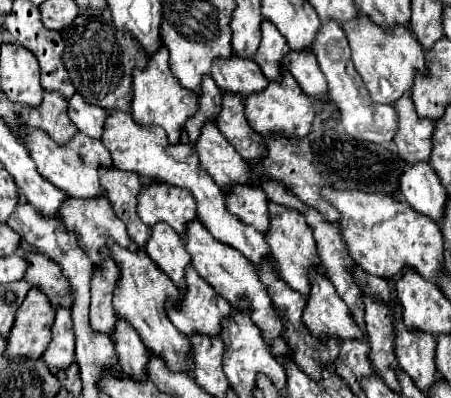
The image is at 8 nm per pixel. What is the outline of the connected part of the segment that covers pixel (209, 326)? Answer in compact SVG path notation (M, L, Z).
M186 269L188 291L182 293L178 307L168 307L168 317L184 333L200 333L208 337L218 337L226 317L234 313L232 305L224 297L216 297L216 291L208 281L204 281L196 269Z

